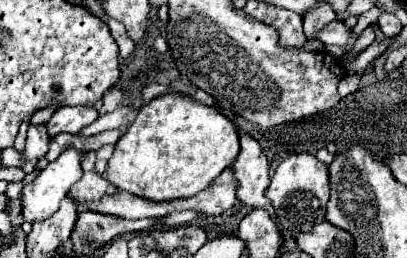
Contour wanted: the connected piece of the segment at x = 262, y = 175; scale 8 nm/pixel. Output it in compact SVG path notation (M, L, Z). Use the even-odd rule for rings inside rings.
M248 134L240 136L240 154L234 160L232 168L238 180L238 200L244 202L250 208L262 208L268 210L270 218L276 222L276 212L274 206L268 202L264 196L264 190L270 184L270 174L268 174L268 160L260 148L260 144L250 138Z

